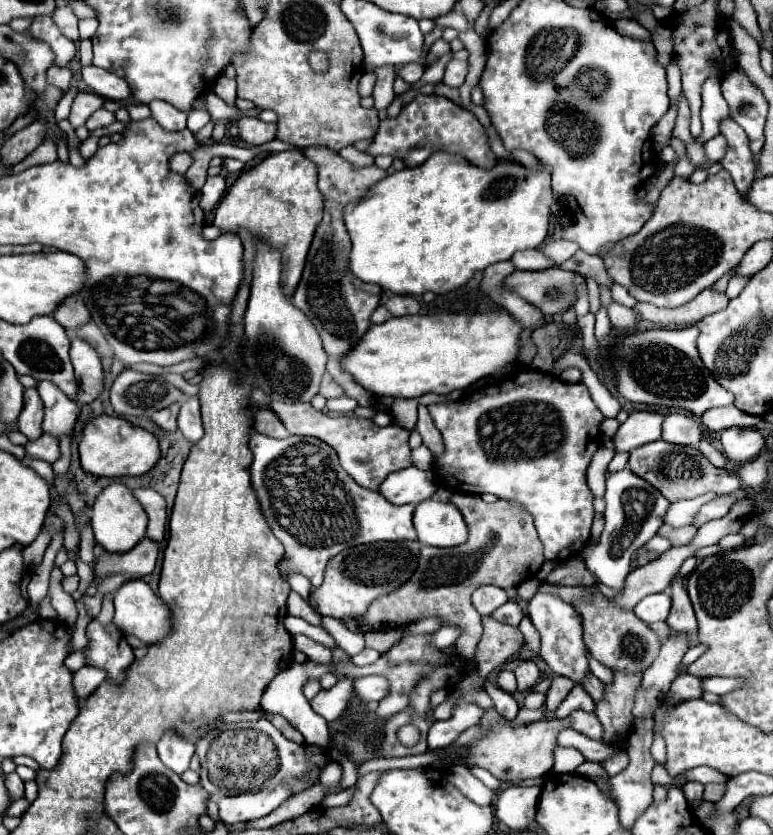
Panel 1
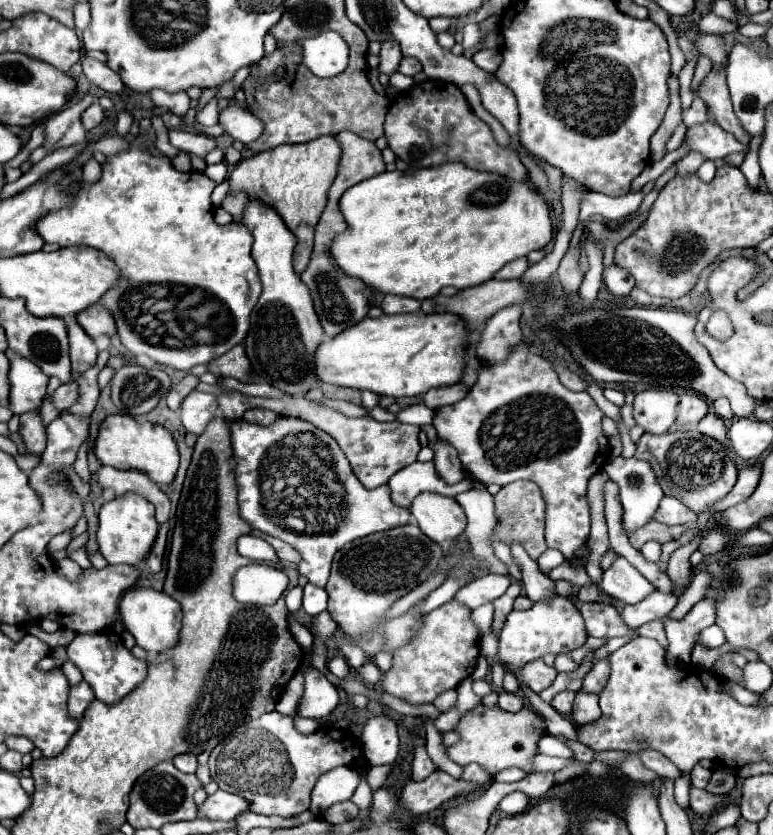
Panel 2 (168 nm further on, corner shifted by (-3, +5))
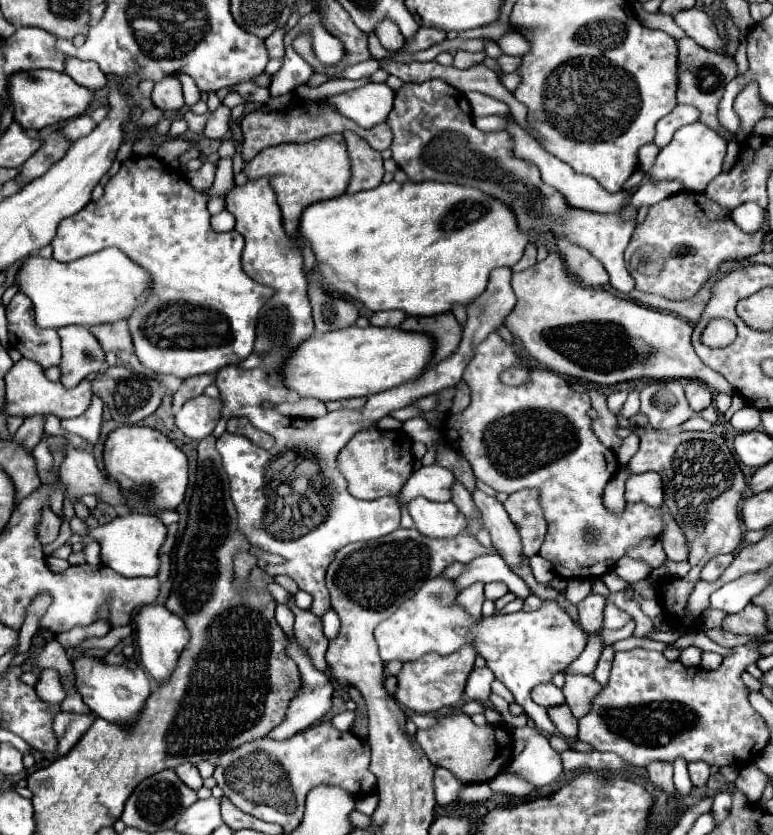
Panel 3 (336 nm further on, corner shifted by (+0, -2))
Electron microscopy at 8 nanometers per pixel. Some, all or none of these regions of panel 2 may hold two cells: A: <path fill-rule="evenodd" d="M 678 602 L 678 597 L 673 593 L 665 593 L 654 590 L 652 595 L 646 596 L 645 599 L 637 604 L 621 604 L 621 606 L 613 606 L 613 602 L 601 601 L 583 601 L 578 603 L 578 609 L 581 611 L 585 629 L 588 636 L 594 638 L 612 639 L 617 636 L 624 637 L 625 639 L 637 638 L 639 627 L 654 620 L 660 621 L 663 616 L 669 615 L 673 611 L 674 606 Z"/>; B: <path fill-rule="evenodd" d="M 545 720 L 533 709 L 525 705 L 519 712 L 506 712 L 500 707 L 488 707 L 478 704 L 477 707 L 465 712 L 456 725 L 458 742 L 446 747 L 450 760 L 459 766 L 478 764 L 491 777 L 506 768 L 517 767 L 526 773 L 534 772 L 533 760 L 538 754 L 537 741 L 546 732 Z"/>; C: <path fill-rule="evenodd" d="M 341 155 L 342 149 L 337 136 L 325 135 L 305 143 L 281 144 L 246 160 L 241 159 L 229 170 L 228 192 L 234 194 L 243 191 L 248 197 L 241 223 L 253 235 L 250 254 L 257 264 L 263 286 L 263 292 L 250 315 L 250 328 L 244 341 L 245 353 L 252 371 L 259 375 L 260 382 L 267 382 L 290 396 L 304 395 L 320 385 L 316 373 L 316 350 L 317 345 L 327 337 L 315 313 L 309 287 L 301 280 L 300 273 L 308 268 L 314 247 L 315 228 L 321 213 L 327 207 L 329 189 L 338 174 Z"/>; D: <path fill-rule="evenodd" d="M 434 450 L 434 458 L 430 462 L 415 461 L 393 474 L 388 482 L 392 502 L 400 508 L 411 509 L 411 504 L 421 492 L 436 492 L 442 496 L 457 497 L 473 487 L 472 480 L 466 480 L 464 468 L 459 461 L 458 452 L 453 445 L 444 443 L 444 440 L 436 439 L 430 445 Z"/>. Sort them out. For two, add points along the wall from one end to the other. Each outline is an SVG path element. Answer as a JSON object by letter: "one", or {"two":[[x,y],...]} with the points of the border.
{"A":{"two":[[619,606],[617,609],[618,616],[627,626],[636,630]]},"B":"one","C":{"two":[[248,197],[268,203],[294,235],[293,268],[299,273]]},"D":{"two":[[432,460],[437,473],[447,483],[454,484],[464,478]]}}

